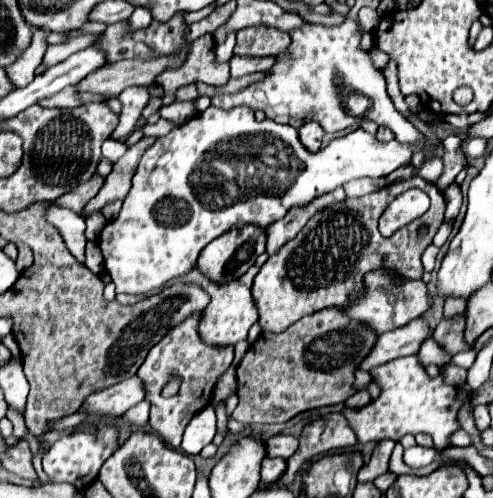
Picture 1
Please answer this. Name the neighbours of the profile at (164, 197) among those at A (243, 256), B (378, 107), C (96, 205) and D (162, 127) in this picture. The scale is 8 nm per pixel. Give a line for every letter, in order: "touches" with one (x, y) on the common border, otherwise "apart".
A: touches (223, 234)
B: touches (233, 107)
C: touches (137, 167)
D: touches (168, 132)

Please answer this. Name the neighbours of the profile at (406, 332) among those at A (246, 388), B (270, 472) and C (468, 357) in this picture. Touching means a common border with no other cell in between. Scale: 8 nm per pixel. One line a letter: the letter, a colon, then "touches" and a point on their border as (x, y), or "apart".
A: touches (368, 352)
B: apart
C: apart

